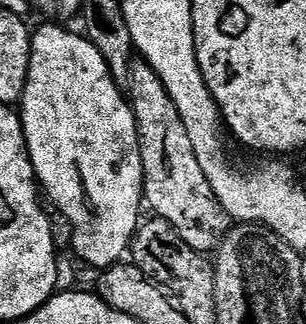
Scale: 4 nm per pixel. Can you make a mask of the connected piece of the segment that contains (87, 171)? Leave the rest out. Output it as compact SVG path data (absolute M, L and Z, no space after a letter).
M45 26L38 34L36 31L32 39L31 73L27 76L19 113L40 189L44 197L46 194L57 205L56 213L70 221L74 229L72 253L77 253L87 265L96 268L118 265L124 254L126 257L142 221L145 192L143 160L132 105L111 76L103 56L99 56L99 48L95 48L84 33L72 34L61 26Z

